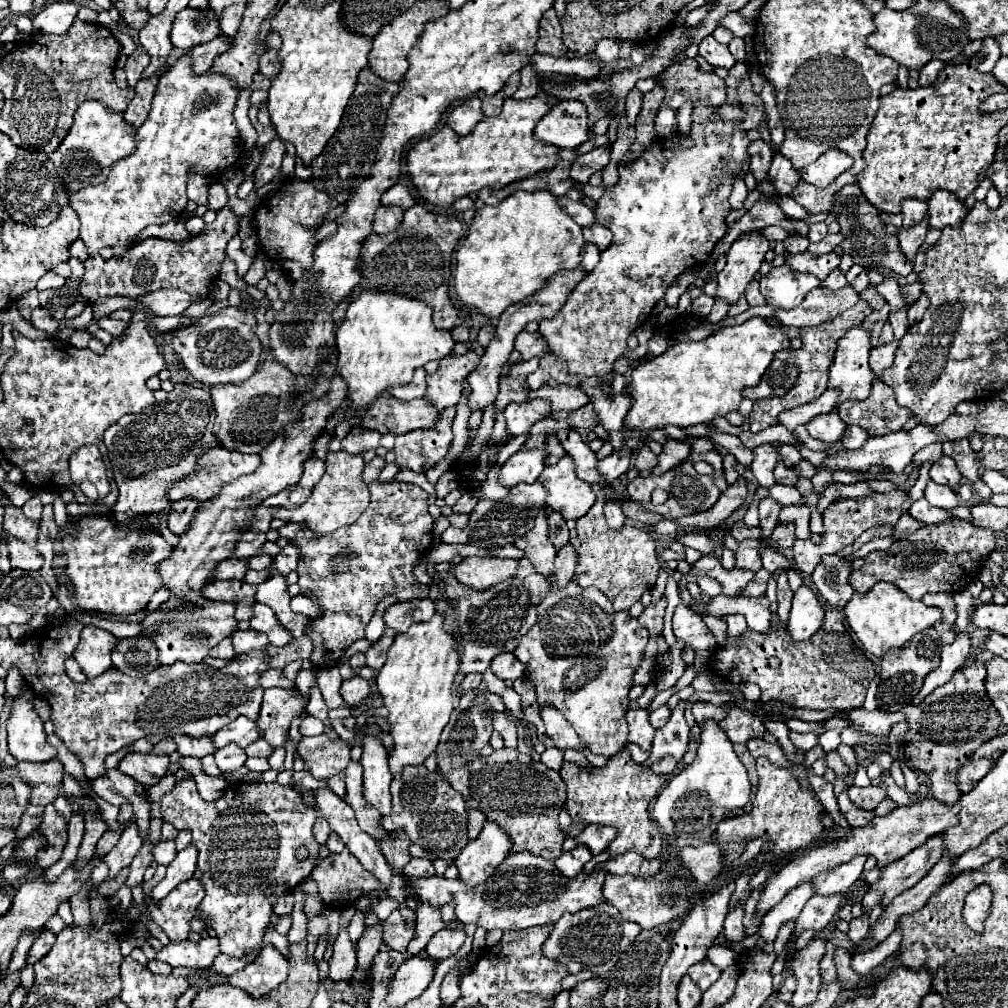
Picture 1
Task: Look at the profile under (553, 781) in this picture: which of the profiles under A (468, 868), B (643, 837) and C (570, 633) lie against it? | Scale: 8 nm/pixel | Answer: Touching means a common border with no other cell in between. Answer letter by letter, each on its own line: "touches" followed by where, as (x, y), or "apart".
A: touches (503, 831)
B: touches (566, 788)
C: apart

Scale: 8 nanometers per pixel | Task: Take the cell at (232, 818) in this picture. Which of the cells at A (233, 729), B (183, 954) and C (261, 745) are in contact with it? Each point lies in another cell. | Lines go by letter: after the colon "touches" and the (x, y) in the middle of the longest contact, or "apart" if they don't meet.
A: apart
B: touches (219, 944)
C: apart

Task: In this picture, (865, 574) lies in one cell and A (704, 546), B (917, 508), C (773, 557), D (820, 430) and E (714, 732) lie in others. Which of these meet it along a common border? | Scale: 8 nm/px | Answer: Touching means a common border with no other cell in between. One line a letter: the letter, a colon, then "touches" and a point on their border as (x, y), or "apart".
A: apart
B: touches (938, 520)
C: apart
D: apart
E: apart

